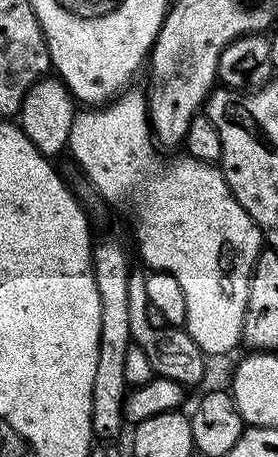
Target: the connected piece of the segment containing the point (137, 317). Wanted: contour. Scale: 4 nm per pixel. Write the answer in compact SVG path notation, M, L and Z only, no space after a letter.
M134 270L130 274L130 286L126 289L126 294L130 305L132 343L142 350L142 354L146 354L146 358L150 358L153 373L162 378L170 378L185 386L202 383L206 357L204 351L198 346L198 342L194 342L191 334L180 326L165 326L163 328L150 326L148 299L146 298L146 275L143 271Z

